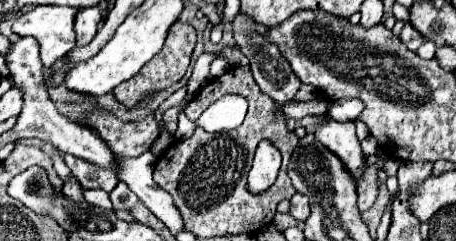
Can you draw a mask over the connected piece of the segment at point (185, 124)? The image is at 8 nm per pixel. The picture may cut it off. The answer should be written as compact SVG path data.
M180 112L180 118L178 118L178 130L176 130L176 140L184 140L184 138L190 138L196 130L196 122L190 122L184 112Z

